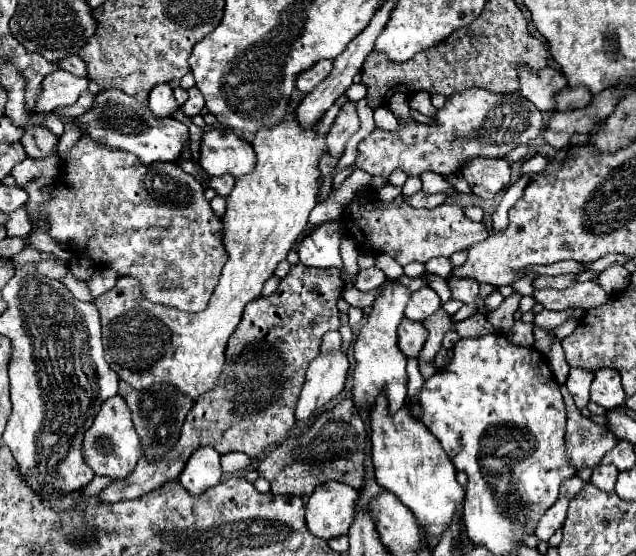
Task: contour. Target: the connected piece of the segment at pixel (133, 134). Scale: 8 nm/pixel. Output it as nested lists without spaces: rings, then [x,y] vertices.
[[[118,87],[100,89],[94,97],[94,105],[90,111],[76,117],[82,125],[82,131],[94,141],[102,141],[110,149],[136,153],[144,163],[156,161],[176,161],[182,153],[182,145],[188,139],[188,127],[174,117],[154,117],[148,103],[138,101],[136,97],[128,97]]]

